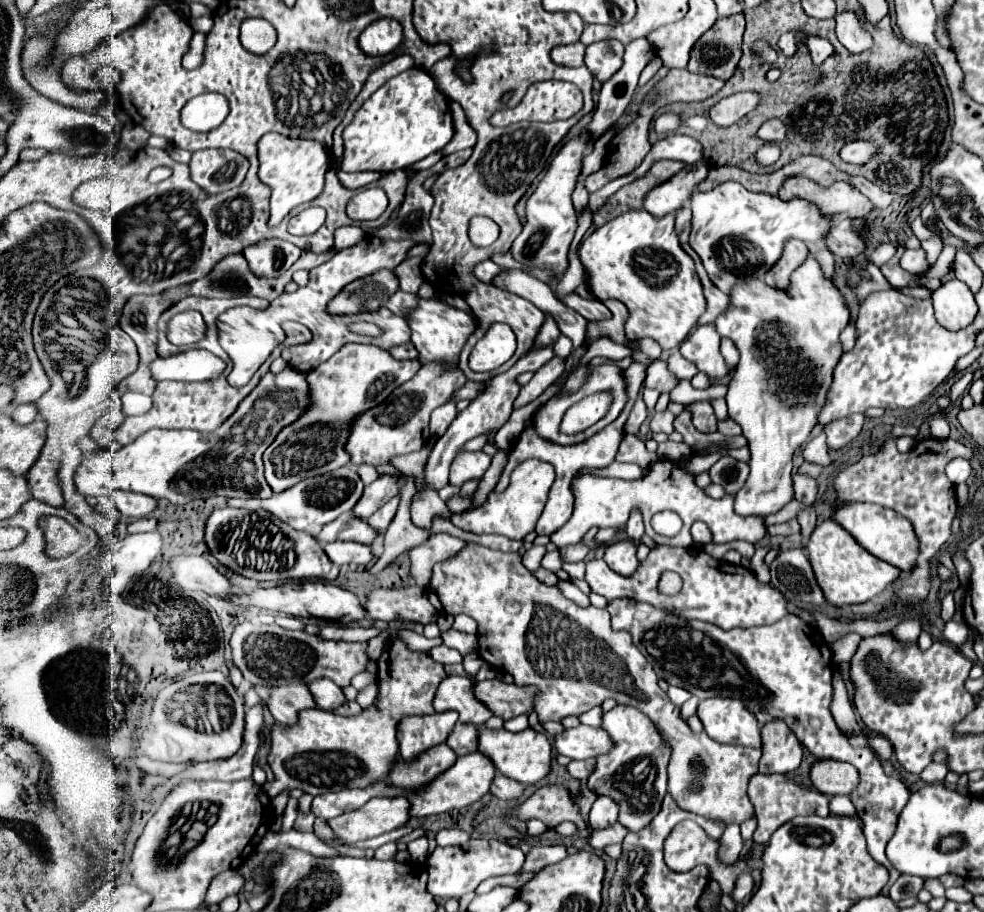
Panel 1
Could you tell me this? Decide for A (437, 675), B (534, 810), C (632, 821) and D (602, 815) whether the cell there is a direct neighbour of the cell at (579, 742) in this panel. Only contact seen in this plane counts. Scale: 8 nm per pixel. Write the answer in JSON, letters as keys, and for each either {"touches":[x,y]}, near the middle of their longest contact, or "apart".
{"A":"apart","B":"apart","C":{"touches":[612,739]},"D":"apart"}

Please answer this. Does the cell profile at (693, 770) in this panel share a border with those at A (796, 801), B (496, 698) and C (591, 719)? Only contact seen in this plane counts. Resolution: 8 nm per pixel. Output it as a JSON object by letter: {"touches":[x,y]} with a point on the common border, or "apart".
{"A":{"touches":[747,793]},"B":{"touches":[533,686]},"C":{"touches":[589,709]}}

